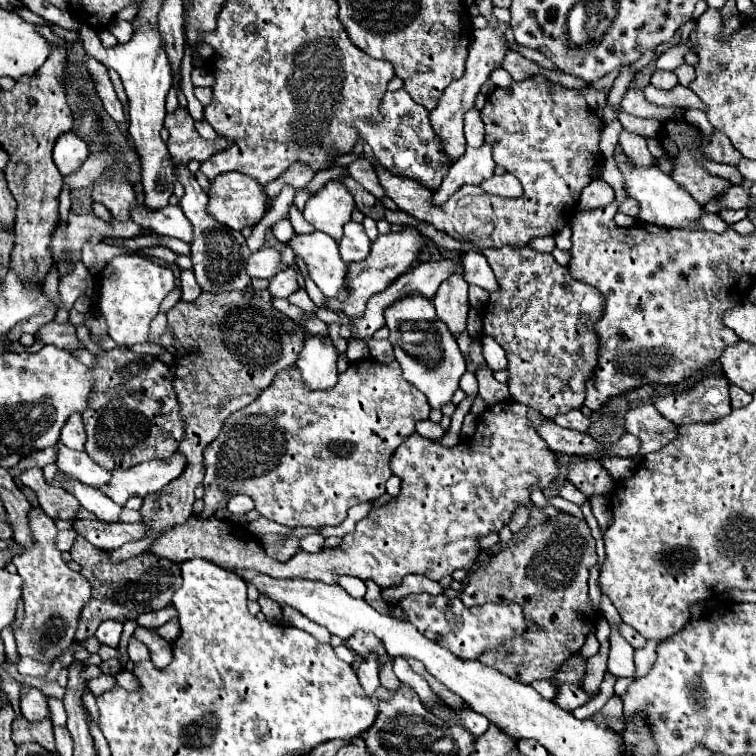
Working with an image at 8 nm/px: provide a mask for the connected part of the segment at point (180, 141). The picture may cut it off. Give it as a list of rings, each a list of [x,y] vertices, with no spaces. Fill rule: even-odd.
[[[181,105],[175,111],[167,113],[165,129],[169,131],[167,147],[169,147],[169,153],[171,153],[171,159],[175,165],[187,165],[193,159],[203,163],[211,155],[233,145],[233,139],[227,139],[221,133],[217,135],[215,141],[203,139],[193,125],[193,117]]]

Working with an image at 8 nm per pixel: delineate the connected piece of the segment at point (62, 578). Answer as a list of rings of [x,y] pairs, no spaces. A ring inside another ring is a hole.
[[[32,507],[29,512],[29,527],[33,533],[33,547],[27,547],[21,557],[15,557],[13,565],[23,579],[23,601],[25,601],[25,621],[15,633],[17,651],[21,663],[17,665],[21,675],[43,673],[43,665],[59,657],[73,641],[77,631],[77,619],[83,605],[89,601],[89,583],[63,561],[61,552],[56,548],[55,537],[58,529],[55,521],[41,508]]]

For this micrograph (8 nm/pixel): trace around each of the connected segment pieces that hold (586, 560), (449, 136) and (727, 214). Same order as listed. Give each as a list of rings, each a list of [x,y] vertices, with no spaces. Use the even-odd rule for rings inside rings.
[[[559,511],[557,517],[551,517],[545,523],[525,527],[523,537],[519,537],[515,545],[505,547],[489,563],[485,563],[485,567],[479,567],[475,573],[471,573],[467,587],[459,595],[467,607],[483,603],[517,603],[523,607],[525,613],[527,629],[523,631],[523,635],[507,639],[499,649],[481,653],[479,661],[525,685],[529,685],[535,679],[549,679],[575,649],[581,649],[581,645],[585,643],[585,635],[593,629],[597,621],[597,615],[587,595],[589,569],[595,563],[597,563],[595,539],[585,519]]]
[[[497,21],[495,25],[487,25],[485,29],[477,29],[473,31],[473,41],[469,45],[469,57],[467,57],[467,71],[459,81],[453,81],[443,97],[439,99],[439,105],[431,111],[431,123],[433,129],[437,129],[439,137],[445,143],[445,151],[451,159],[459,159],[465,153],[465,137],[463,137],[463,113],[467,109],[471,109],[475,105],[475,97],[479,95],[481,85],[491,77],[491,73],[495,69],[499,69],[503,65],[503,59],[509,51],[507,47],[507,39],[505,33],[511,29],[509,23],[505,21]]]
[[[723,209],[719,212],[719,216],[730,226],[747,217],[747,209],[730,210]]]

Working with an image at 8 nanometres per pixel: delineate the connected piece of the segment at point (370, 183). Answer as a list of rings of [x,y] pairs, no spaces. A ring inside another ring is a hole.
[[[367,157],[355,159],[355,161],[349,163],[345,169],[347,169],[347,173],[349,173],[355,181],[359,181],[359,183],[361,183],[369,193],[373,193],[377,199],[381,199],[381,197],[385,195],[383,187],[379,185],[377,173],[375,173],[375,169],[373,169],[373,165],[369,163]]]

